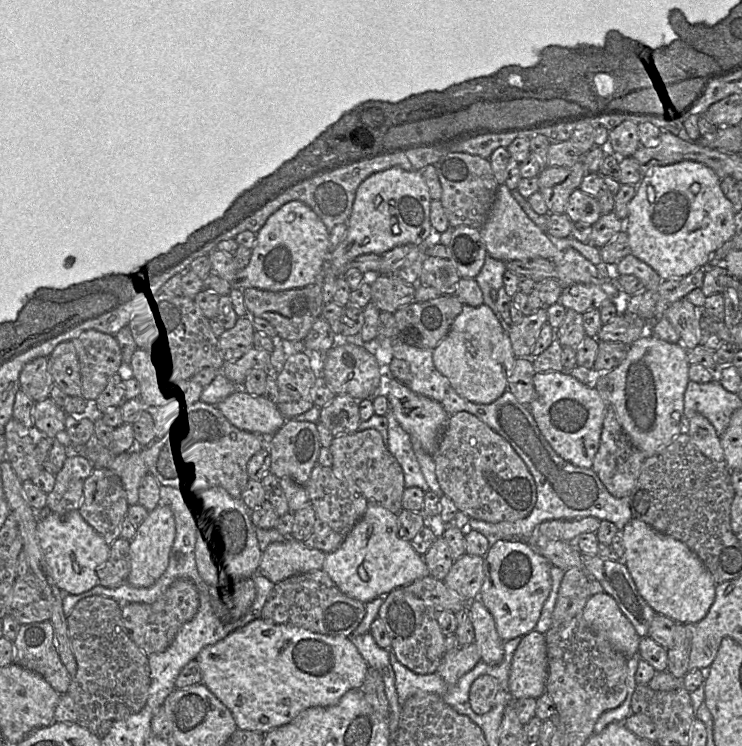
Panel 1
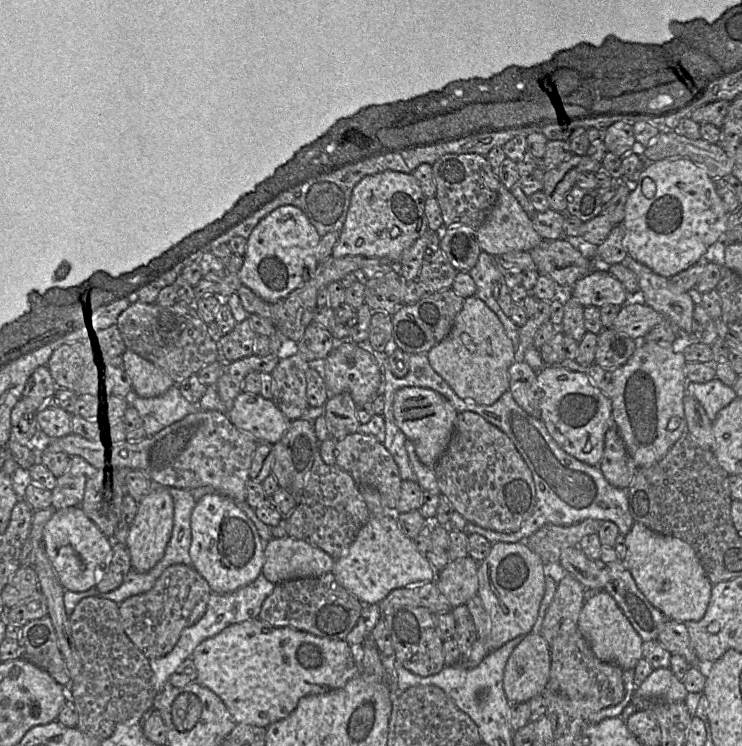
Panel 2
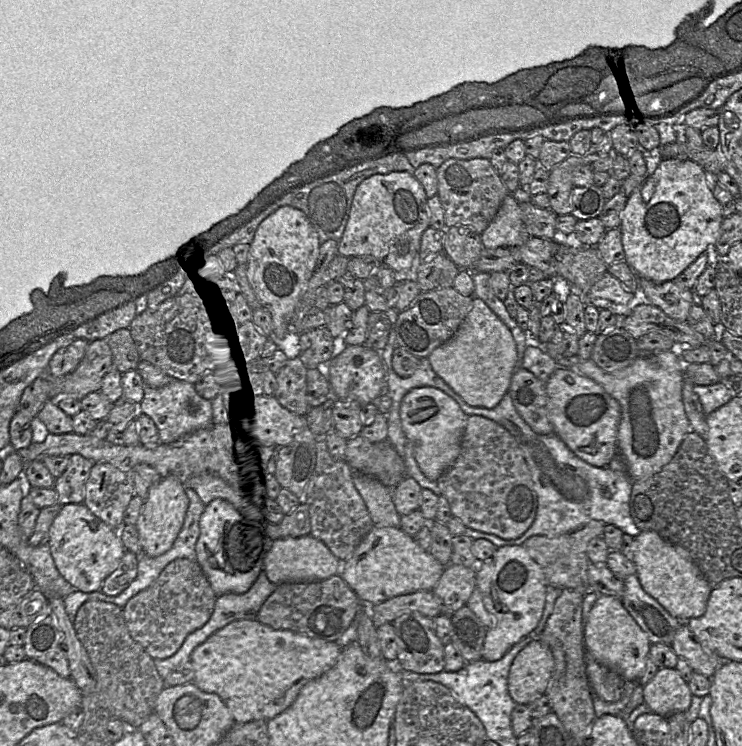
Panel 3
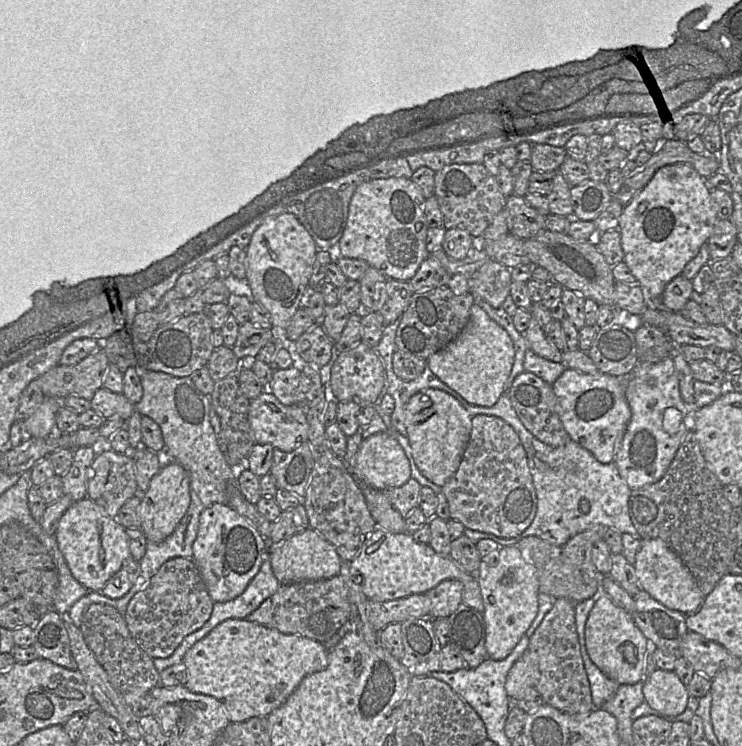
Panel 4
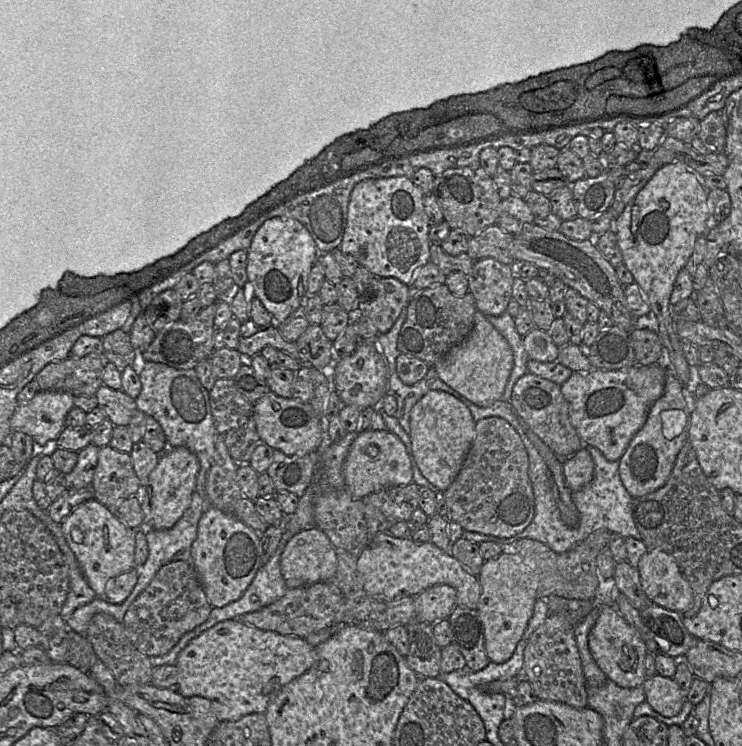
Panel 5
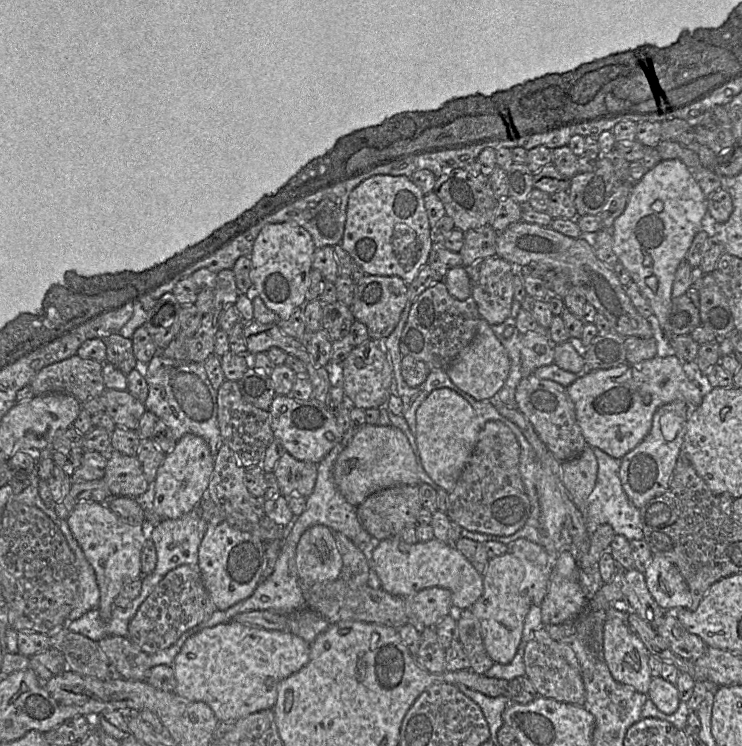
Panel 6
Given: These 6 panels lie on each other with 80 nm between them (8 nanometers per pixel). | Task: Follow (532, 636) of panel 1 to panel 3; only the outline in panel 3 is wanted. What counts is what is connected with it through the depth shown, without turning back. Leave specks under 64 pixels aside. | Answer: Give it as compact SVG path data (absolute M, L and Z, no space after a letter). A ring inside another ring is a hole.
M539 638L528 643L514 658L508 675L508 692L515 703L527 705L544 695L554 670L549 647Z

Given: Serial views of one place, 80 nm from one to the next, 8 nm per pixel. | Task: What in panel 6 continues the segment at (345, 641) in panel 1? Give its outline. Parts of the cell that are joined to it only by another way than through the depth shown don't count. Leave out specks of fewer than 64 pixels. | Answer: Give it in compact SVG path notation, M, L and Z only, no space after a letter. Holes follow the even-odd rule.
M236 621L206 627L189 637L172 664L176 687L174 693L191 702L204 702L218 721L243 718L251 713L273 709L278 684L304 667L309 660L310 644L302 638L277 630L266 630Z

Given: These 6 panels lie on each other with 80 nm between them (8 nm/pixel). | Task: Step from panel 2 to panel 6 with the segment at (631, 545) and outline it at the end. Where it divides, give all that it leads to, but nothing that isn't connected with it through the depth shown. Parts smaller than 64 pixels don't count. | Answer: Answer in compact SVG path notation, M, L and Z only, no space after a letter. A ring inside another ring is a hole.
M653 556L644 576L649 592L660 607L665 610L689 609L689 587L678 568L668 559Z

